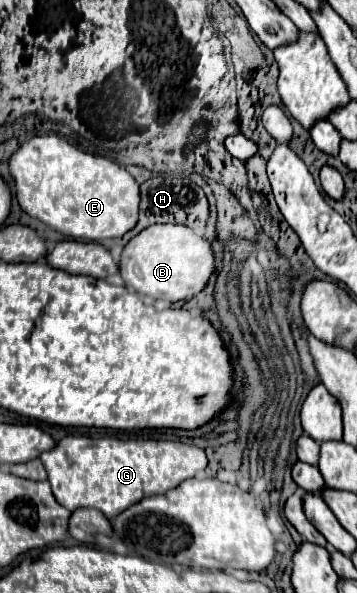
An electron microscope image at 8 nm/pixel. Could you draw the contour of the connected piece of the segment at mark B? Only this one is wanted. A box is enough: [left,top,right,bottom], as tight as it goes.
[119,225,215,301]

